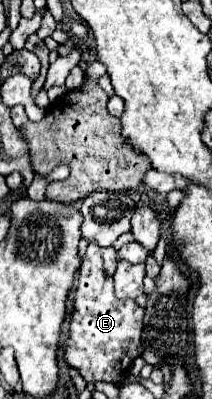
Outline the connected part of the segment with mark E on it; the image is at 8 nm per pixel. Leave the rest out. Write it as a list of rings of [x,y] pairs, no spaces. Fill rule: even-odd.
[[[91,242],[83,256],[79,286],[75,292],[75,312],[71,322],[71,336],[65,348],[69,366],[81,370],[87,382],[117,382],[129,372],[129,364],[141,354],[141,332],[145,310],[135,300],[119,300],[113,290],[113,274],[117,270],[117,250],[101,248]]]

